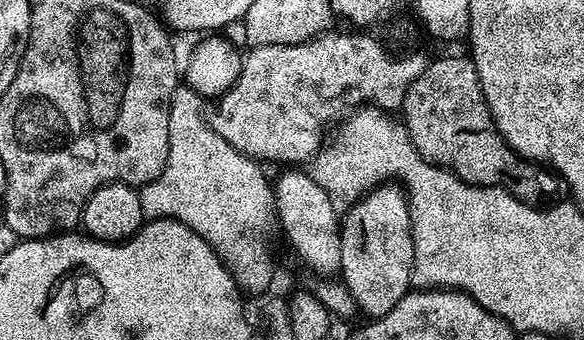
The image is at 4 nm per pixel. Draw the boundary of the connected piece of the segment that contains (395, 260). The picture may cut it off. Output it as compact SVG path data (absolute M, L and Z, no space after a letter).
M392 181L373 187L343 212L340 235L339 278L355 297L357 308L372 319L380 319L390 313L412 287L414 237L412 210L408 208L405 188Z

